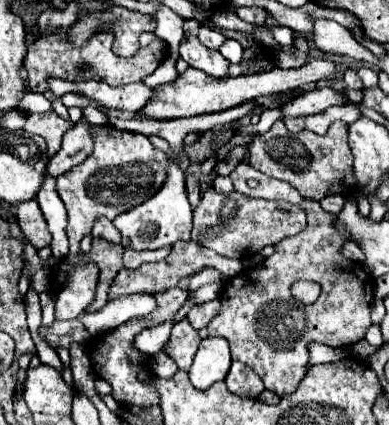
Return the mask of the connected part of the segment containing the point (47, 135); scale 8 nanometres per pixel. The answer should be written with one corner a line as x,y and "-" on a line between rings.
55,111
47,113
33,113
27,115
23,131
37,133
47,141
47,157
53,157
61,147
61,137
65,131
69,131
73,125
69,121
63,121

